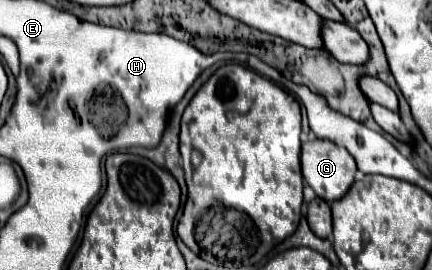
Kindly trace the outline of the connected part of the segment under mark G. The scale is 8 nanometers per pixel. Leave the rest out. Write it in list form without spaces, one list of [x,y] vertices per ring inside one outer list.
[[[325,139],[303,143],[301,167],[307,185],[317,193],[317,197],[329,203],[347,193],[357,173],[351,153]]]

